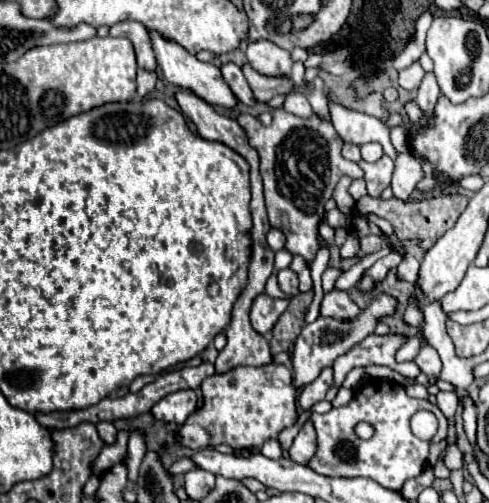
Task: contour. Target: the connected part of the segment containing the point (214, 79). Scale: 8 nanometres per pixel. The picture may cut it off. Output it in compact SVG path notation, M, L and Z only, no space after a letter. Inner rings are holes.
M150 31L150 39L152 39L152 45L154 45L154 53L156 53L156 61L166 77L166 81L170 81L172 85L176 87L182 87L182 89L190 89L192 93L196 93L200 99L204 99L206 103L210 105L220 105L220 107L226 107L226 109L232 109L238 105L238 99L236 95L232 93L232 89L226 85L220 69L212 63L204 63L204 61L198 61L194 55L190 55L184 47L180 47L178 43L172 43L172 41L166 41L162 37L158 37L156 33Z

